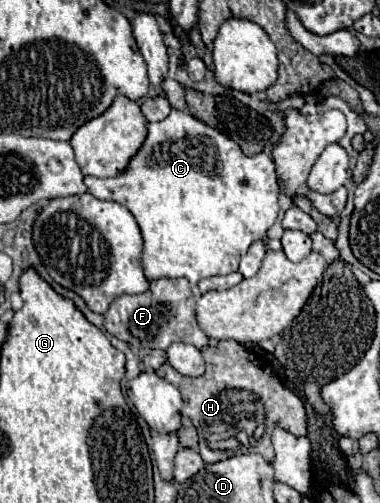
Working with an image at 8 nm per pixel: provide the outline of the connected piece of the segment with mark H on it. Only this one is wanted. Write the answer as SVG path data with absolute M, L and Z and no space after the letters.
M224 340L218 346L206 346L202 356L206 360L206 374L200 378L182 376L170 364L162 364L156 374L180 390L184 398L182 416L194 422L200 436L200 456L206 464L252 452L272 462L274 448L270 436L274 426L294 436L306 436L306 410L302 400L282 386L272 374L272 368L258 360L256 354L234 340Z

